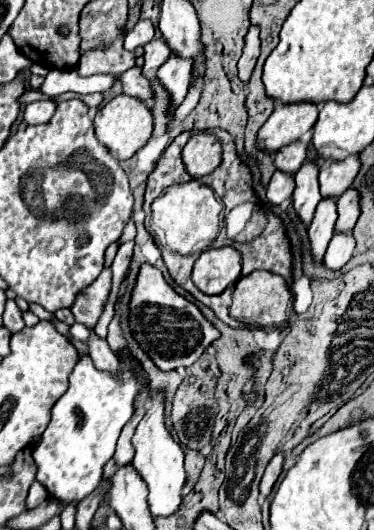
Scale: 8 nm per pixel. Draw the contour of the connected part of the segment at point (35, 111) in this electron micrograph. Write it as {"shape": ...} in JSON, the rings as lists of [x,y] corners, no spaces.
{"shape":[[[46,99],[46,101],[34,101],[30,105],[26,105],[24,109],[24,121],[28,125],[40,125],[40,123],[46,123],[48,119],[52,119],[54,111],[56,111],[56,103],[52,99]]]}

